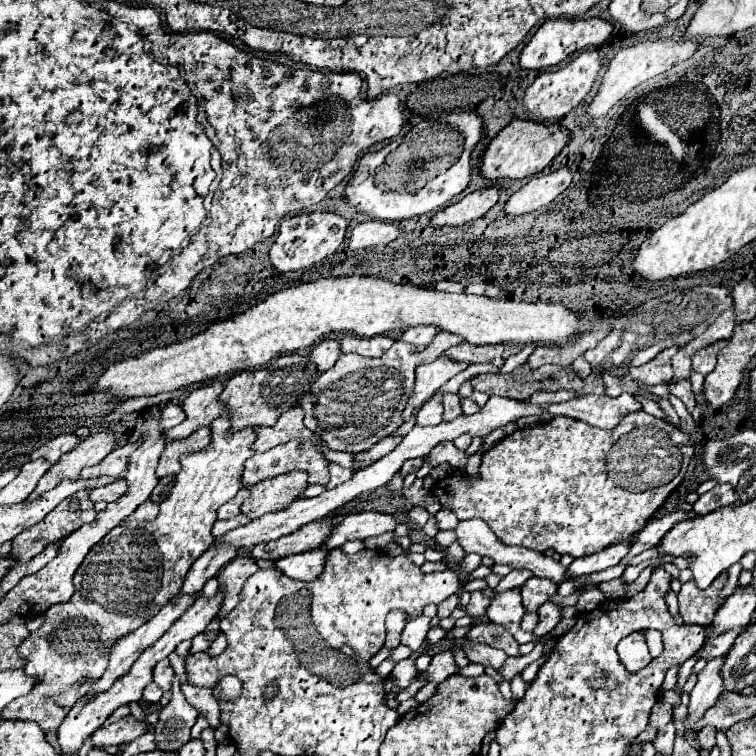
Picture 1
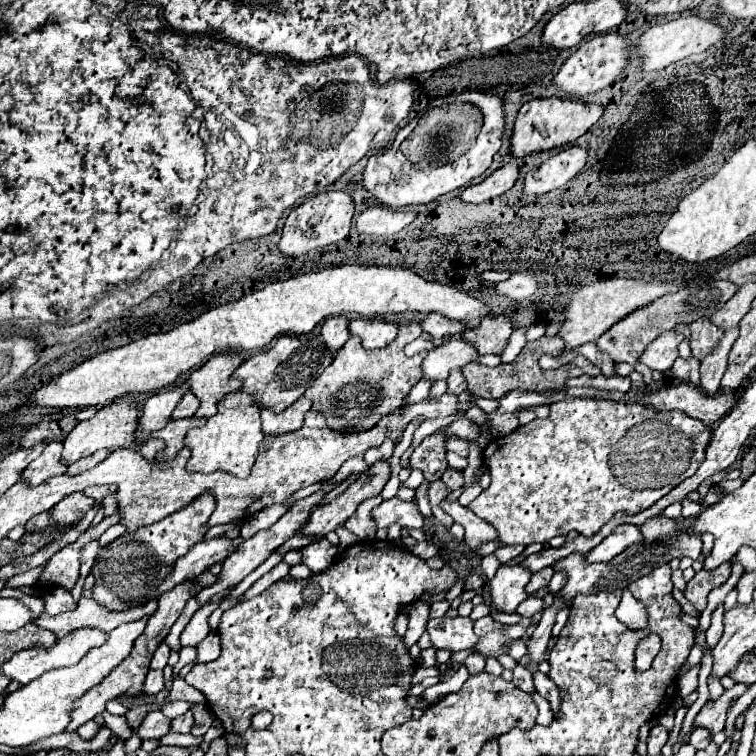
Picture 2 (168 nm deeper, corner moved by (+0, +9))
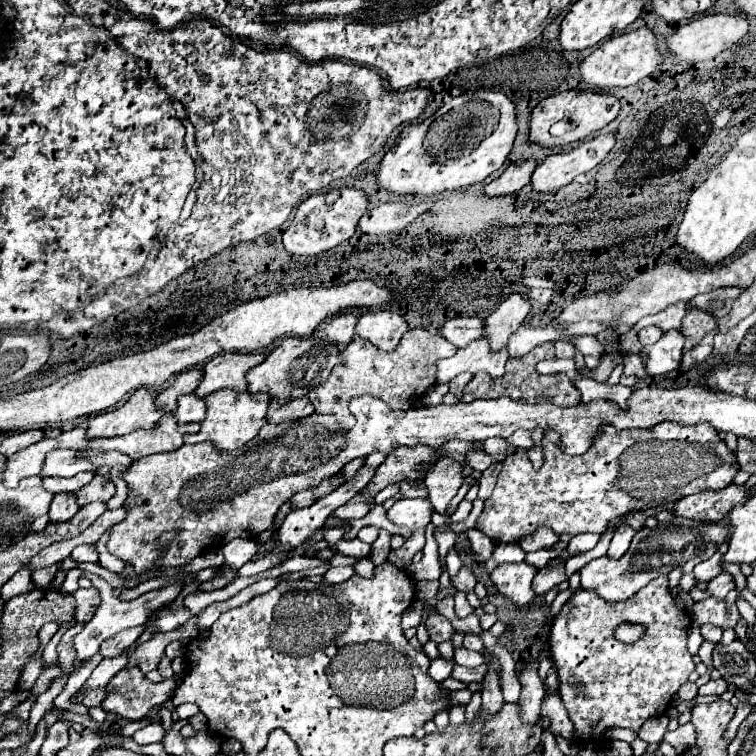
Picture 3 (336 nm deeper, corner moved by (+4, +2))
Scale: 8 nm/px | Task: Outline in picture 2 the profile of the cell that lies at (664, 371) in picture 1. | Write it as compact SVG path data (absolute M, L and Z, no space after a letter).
M663 332L659 338L655 338L647 350L639 356L639 362L647 364L651 370L659 370L665 372L673 366L677 354L677 346L683 340L681 332Z

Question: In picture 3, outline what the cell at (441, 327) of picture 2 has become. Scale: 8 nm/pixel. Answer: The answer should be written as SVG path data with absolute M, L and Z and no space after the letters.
M455 317L443 325L441 335L455 347L463 347L473 339L483 337L485 335L483 327L485 327L485 321L479 317Z

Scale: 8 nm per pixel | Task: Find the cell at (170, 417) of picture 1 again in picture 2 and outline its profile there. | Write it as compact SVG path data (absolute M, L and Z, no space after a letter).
M187 392L187 394L179 400L179 404L175 406L171 418L175 418L175 420L177 420L177 418L189 418L189 416L195 414L197 408L199 408L199 400L197 400L191 392Z

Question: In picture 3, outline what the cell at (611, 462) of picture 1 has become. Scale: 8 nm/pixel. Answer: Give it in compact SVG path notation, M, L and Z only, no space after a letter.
M663 421L651 429L625 431L605 425L591 449L577 457L563 453L555 445L557 439L557 433L545 433L545 463L539 471L533 469L525 449L517 449L517 453L503 461L503 471L499 473L495 491L485 501L483 515L479 517L479 531L483 531L495 543L517 543L521 537L533 533L539 525L551 527L557 535L601 535L607 531L607 525L615 515L641 511L643 501L635 501L635 497L639 497L639 441L695 441L695 445L707 445L707 449L723 449L723 465L719 465L719 469L711 469L711 473L703 473L703 477L695 477L695 481L691 481L691 489L683 489L679 499L707 489L725 489L733 483L733 477L741 469L735 453L729 451L727 443L719 437L719 431L707 423L683 427Z

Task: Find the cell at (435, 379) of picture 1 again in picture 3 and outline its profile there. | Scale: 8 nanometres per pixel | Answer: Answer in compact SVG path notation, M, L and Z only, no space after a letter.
M485 337L471 341L453 357L437 361L437 383L449 383L463 371L469 371L473 375L479 371L487 371L493 377L503 377L507 355L507 347L503 347L503 351L491 351L491 345Z

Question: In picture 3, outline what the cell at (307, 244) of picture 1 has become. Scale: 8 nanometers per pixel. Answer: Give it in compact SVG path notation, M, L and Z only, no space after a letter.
M343 187L333 189L329 193L317 193L307 197L295 213L293 223L283 233L283 245L293 255L317 255L321 251L329 251L337 247L341 241L347 241L357 231L359 219L367 211L367 195L361 189Z

